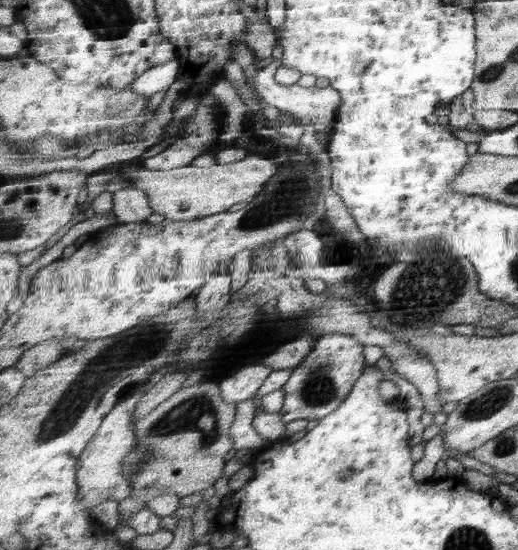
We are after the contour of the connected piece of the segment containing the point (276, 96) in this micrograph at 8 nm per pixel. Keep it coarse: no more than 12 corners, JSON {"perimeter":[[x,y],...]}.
{"perimeter":[[278,62],[248,80],[269,106],[332,132],[343,105],[330,85],[284,86]]}

